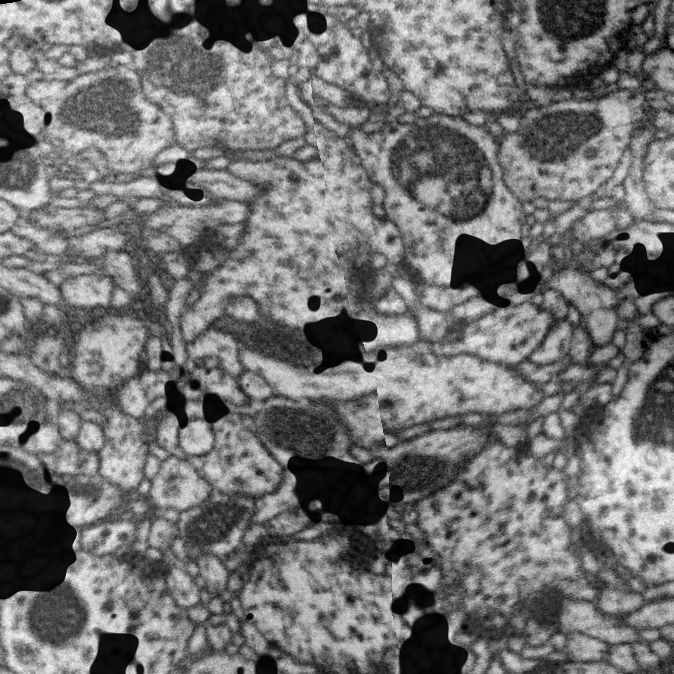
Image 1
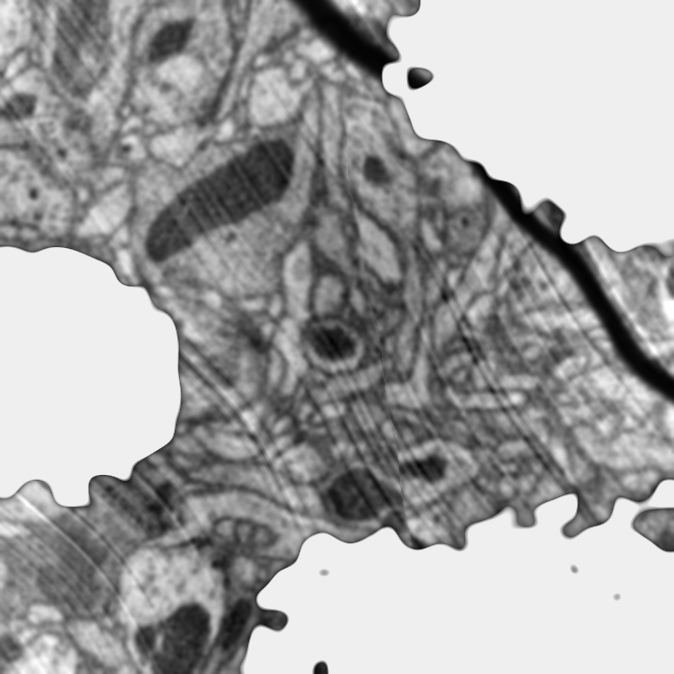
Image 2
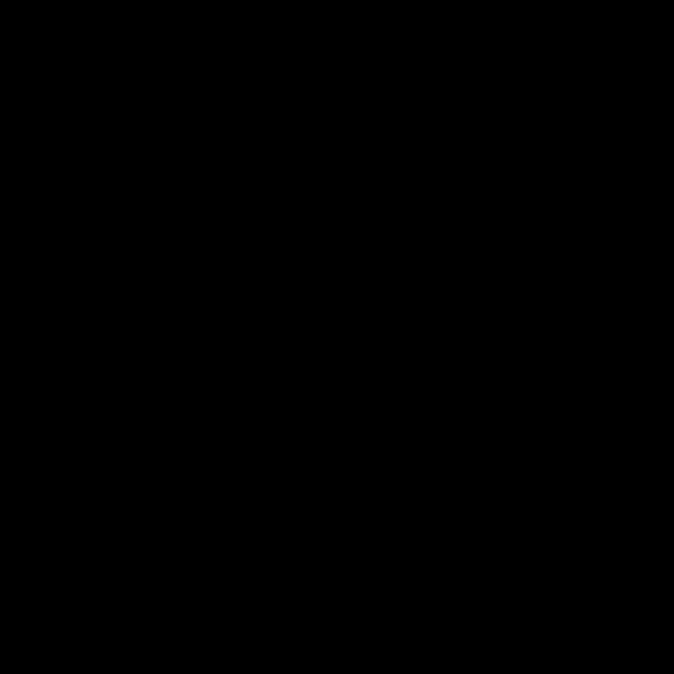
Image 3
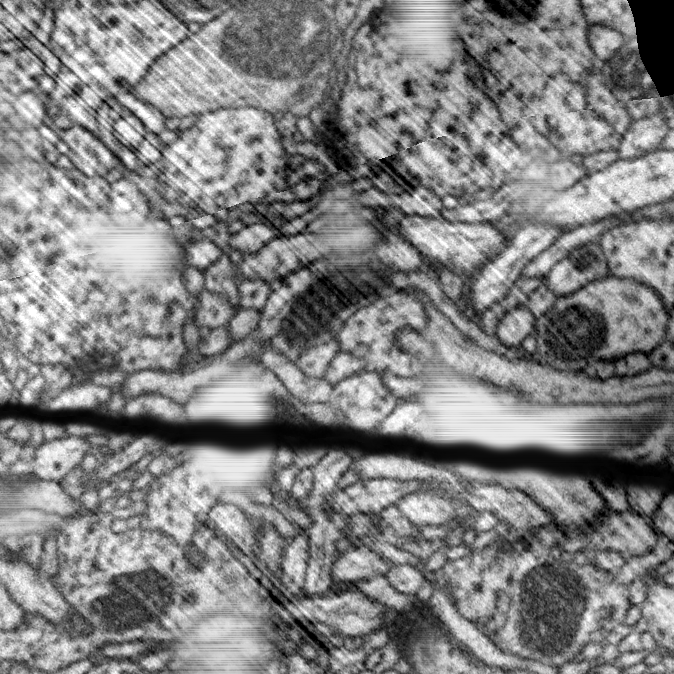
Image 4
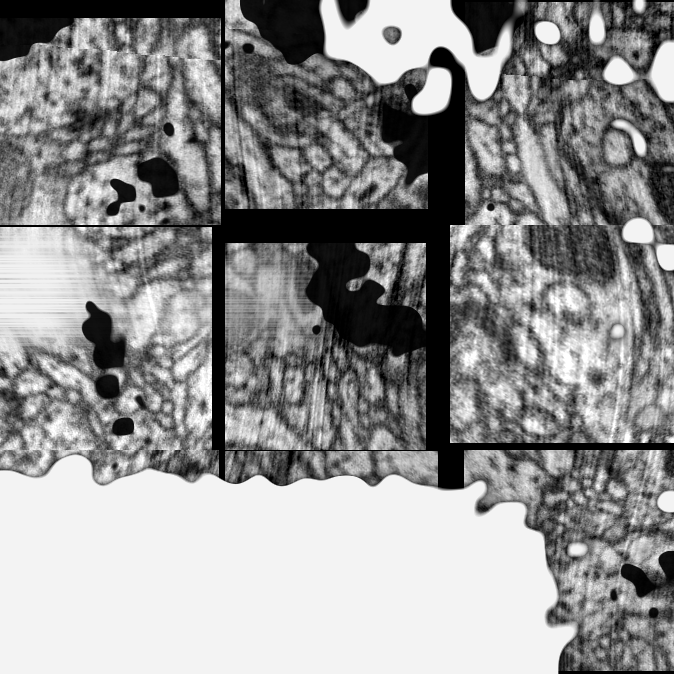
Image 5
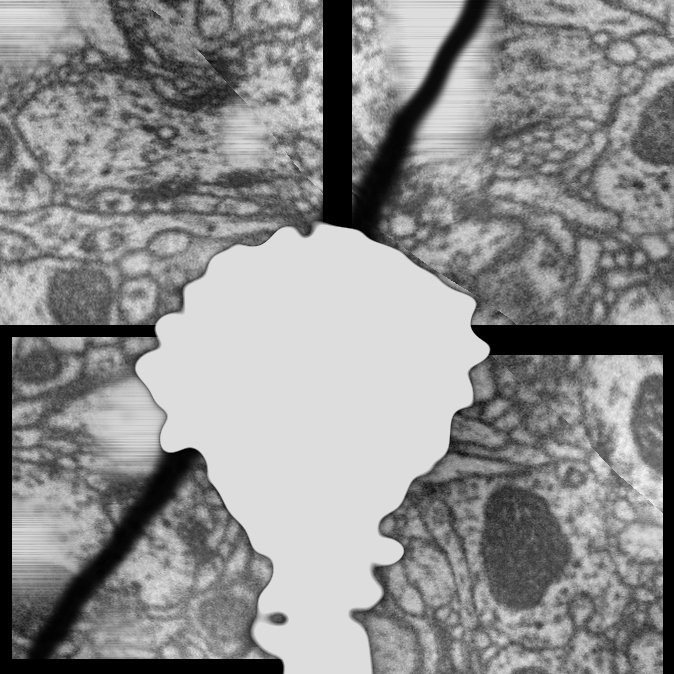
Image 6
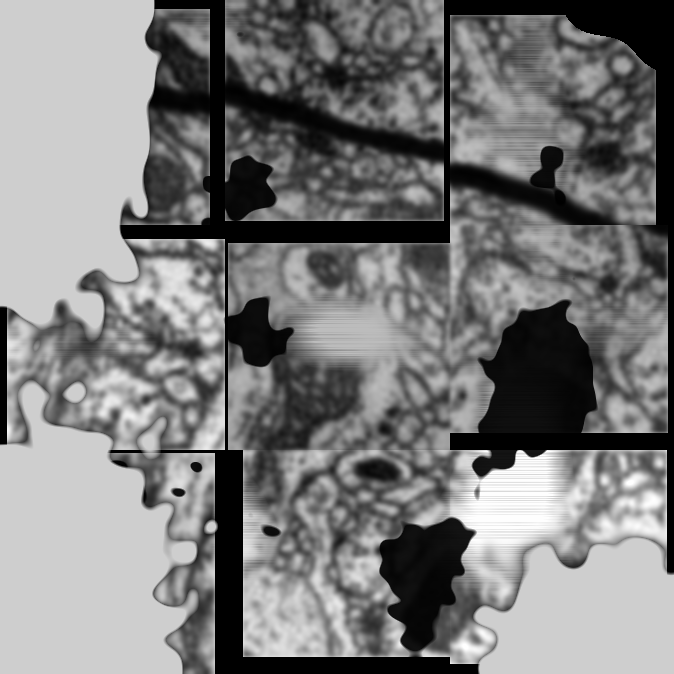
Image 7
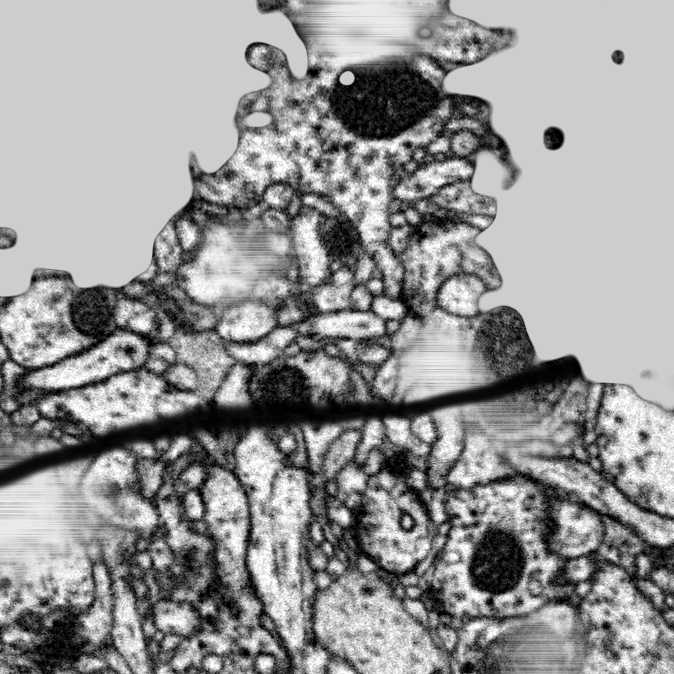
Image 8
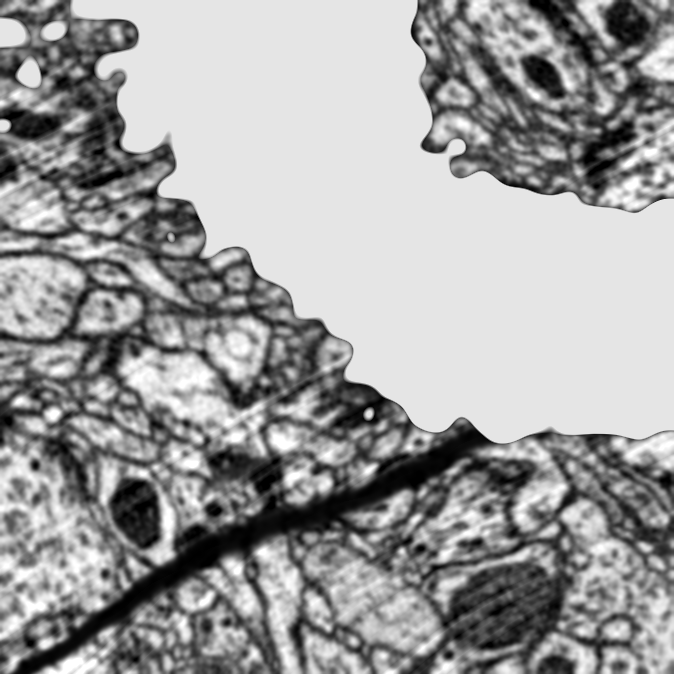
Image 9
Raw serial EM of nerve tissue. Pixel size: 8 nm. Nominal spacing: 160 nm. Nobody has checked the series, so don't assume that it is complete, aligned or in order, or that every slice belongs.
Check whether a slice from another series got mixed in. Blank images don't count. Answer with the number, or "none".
2

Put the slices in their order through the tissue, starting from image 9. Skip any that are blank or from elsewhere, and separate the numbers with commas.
9, 8, 7, 6, 5, 4, 1

